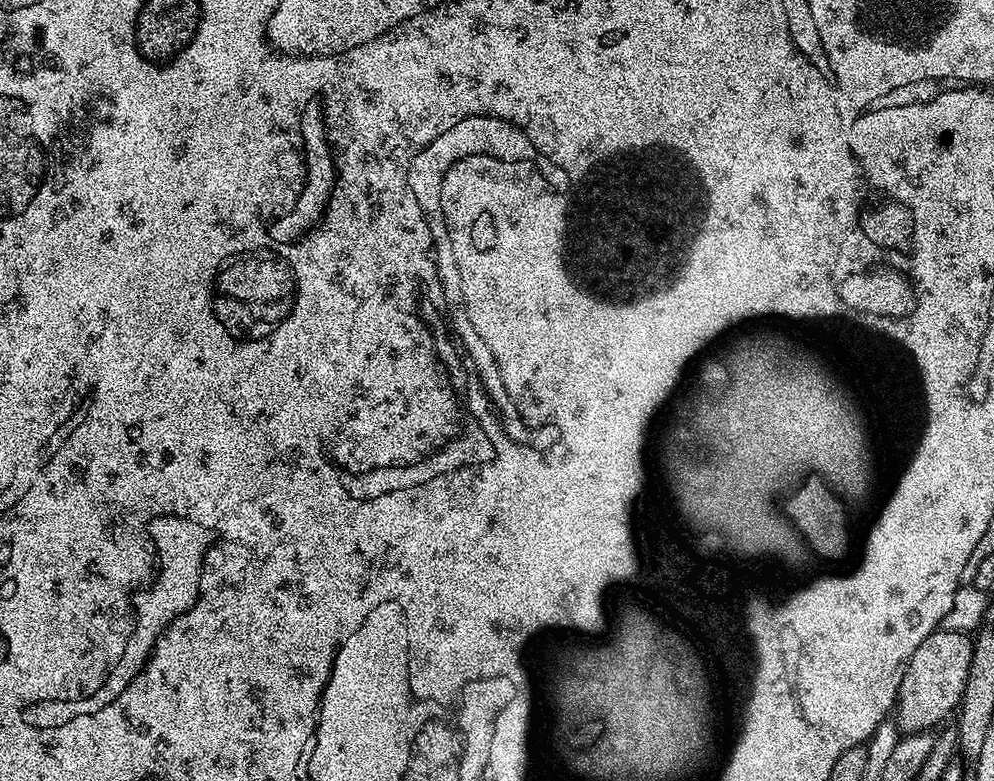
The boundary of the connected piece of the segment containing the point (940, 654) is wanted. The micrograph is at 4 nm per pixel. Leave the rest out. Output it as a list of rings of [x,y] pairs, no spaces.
[[[937,630],[924,639],[918,650],[914,650],[904,666],[904,677],[894,705],[894,724],[901,733],[935,729],[935,724],[943,725],[943,720],[959,709],[971,666],[973,641],[966,632]]]

